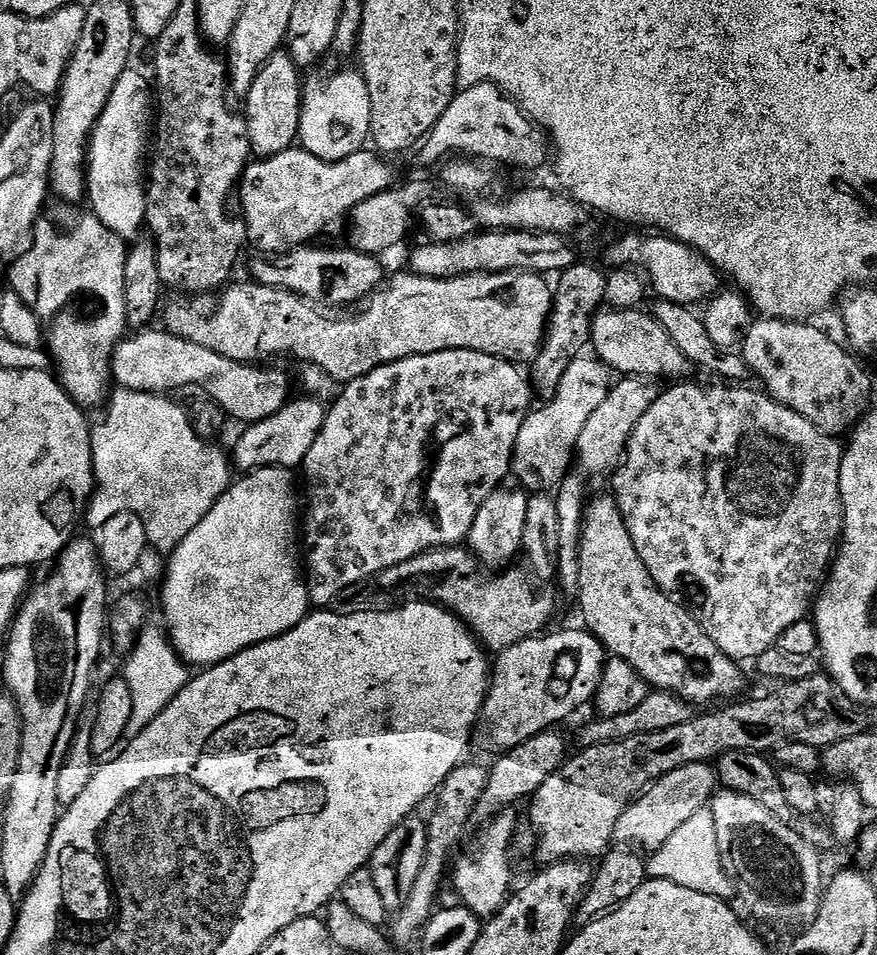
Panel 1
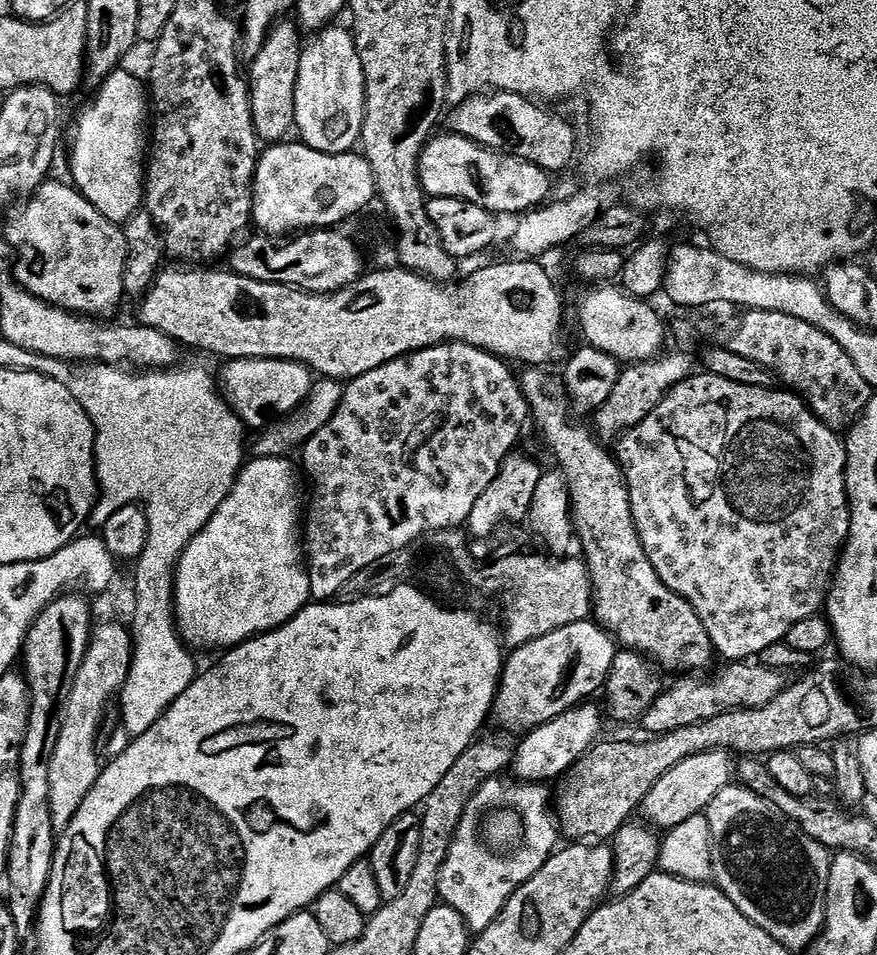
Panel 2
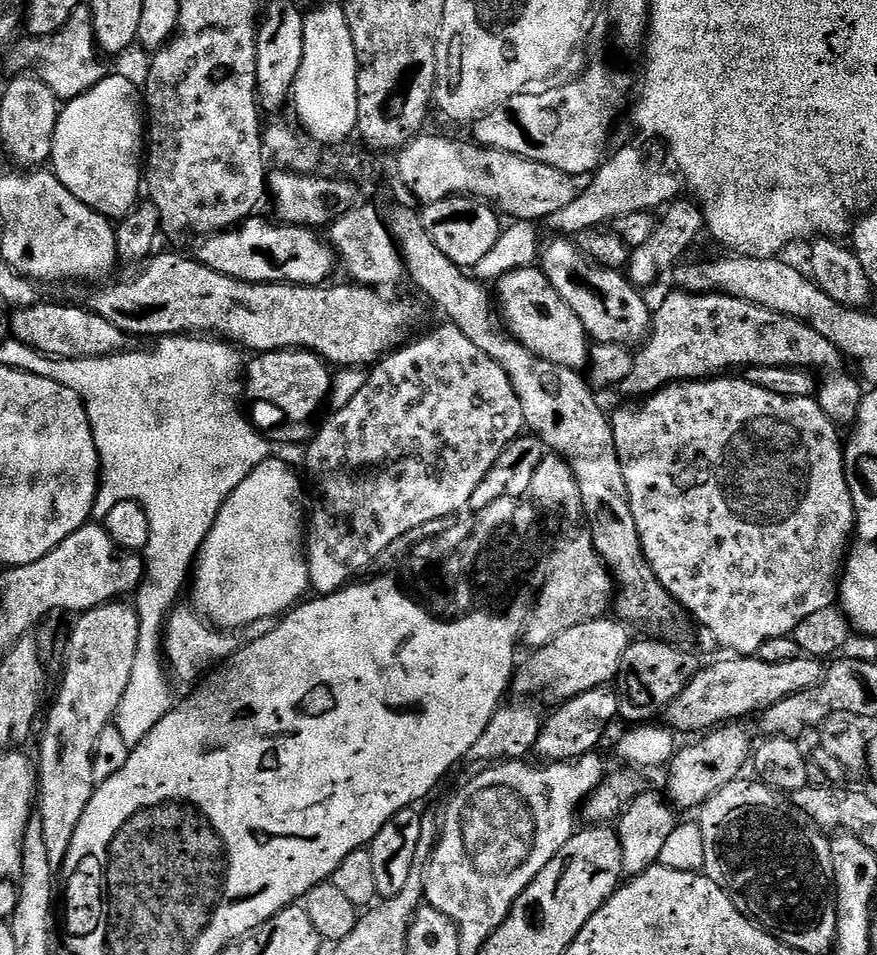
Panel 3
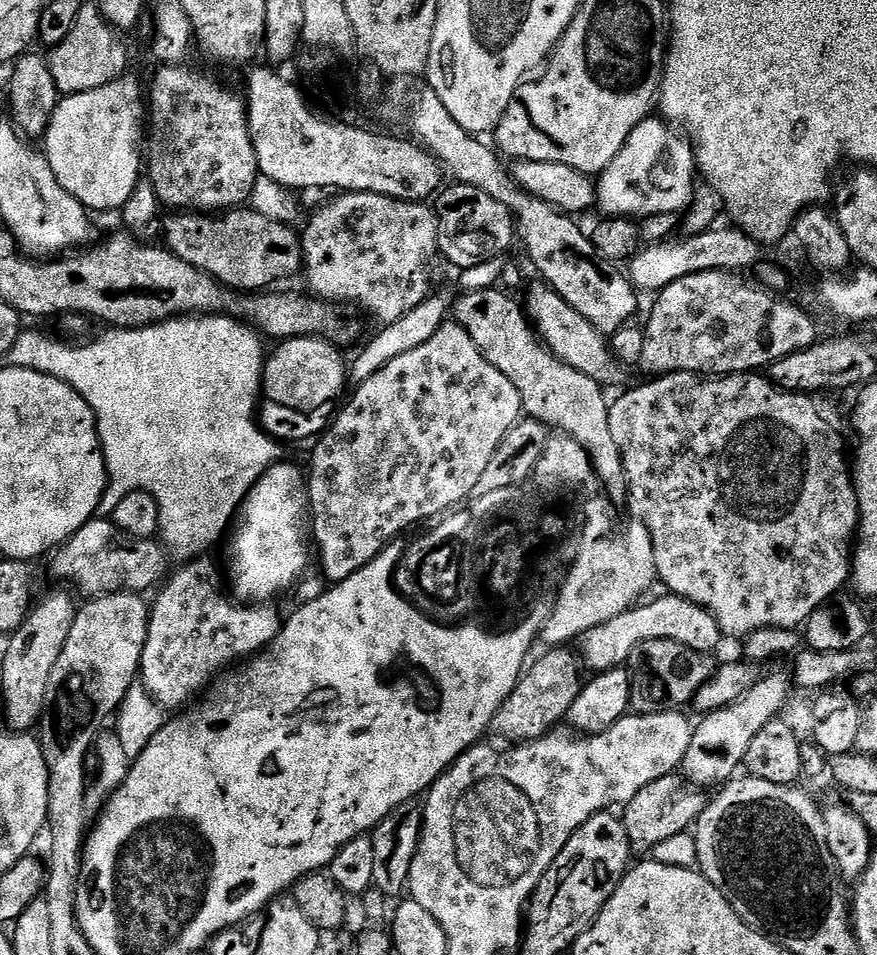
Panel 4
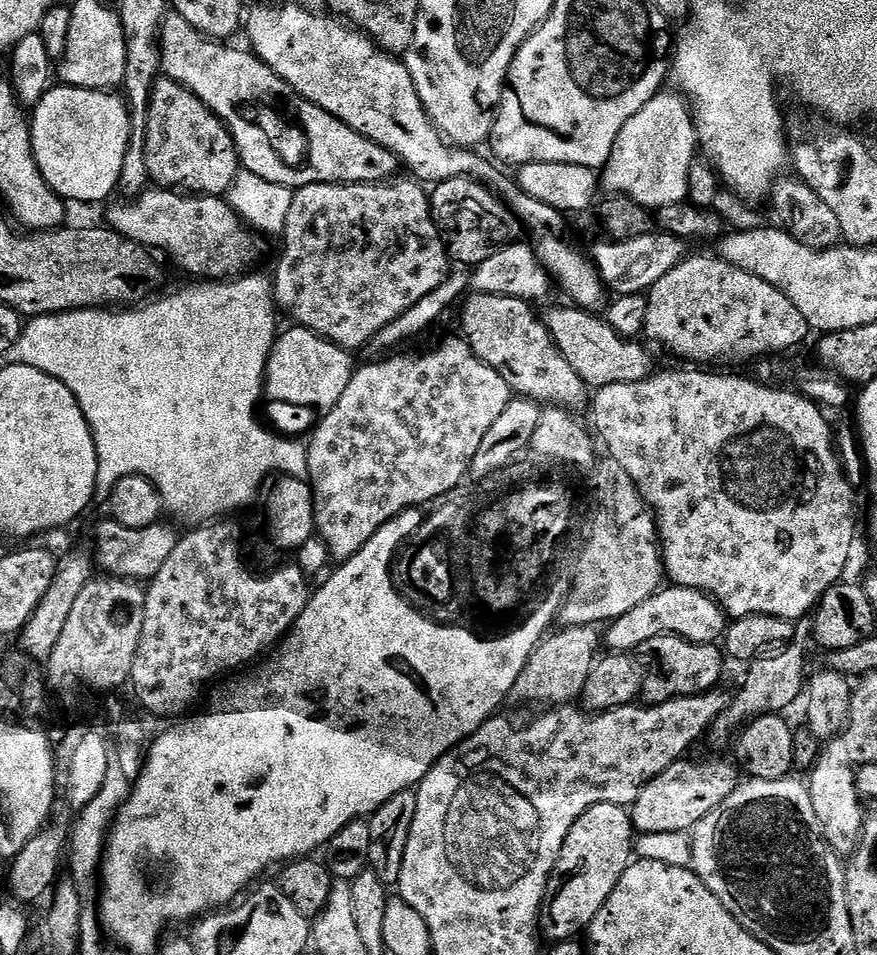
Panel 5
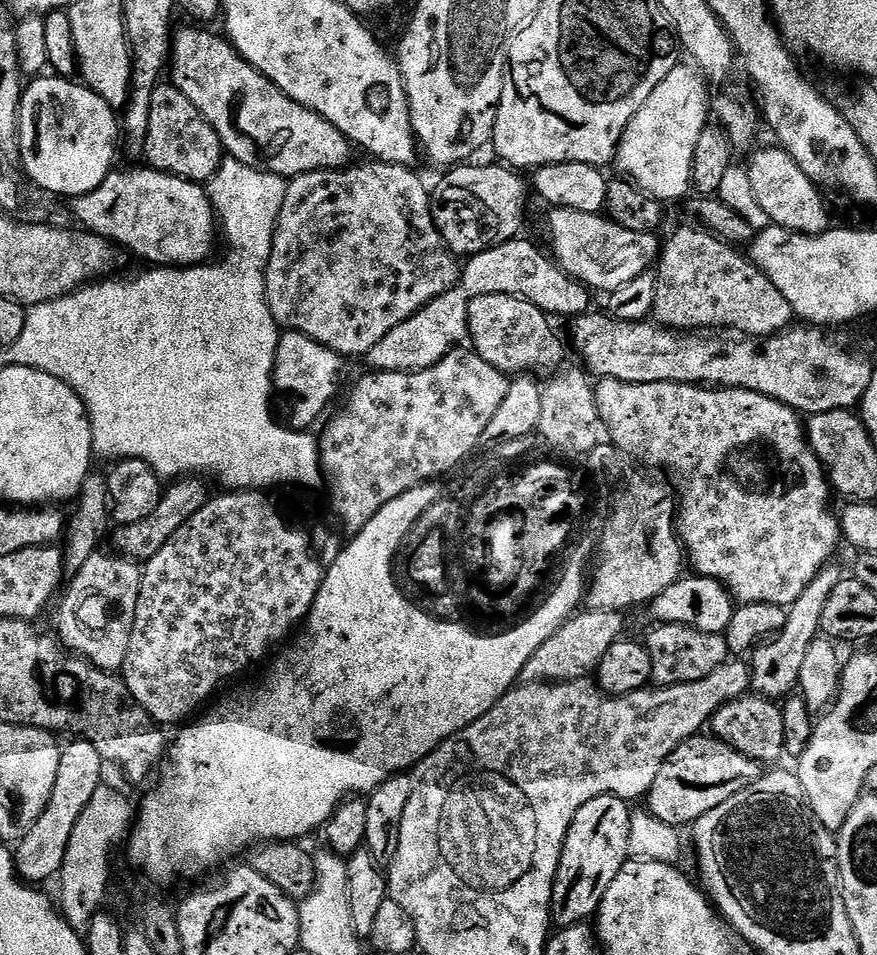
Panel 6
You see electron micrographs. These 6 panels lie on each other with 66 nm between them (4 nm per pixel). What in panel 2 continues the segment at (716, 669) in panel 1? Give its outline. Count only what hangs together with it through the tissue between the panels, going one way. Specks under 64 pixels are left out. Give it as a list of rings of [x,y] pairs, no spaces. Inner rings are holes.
[[[528,366],[519,373],[520,388],[528,400],[531,419],[536,420],[544,440],[548,443],[556,460],[559,471],[568,482],[568,493],[572,499],[574,528],[578,533],[578,544],[584,547],[583,559],[588,566],[592,578],[594,593],[594,620],[599,624],[621,649],[629,652],[645,653],[653,664],[665,673],[680,671],[680,674],[700,674],[714,657],[714,649],[710,642],[710,634],[706,634],[706,626],[702,626],[702,618],[674,590],[670,590],[658,578],[650,558],[646,558],[646,550],[640,541],[638,530],[634,526],[632,507],[628,486],[624,483],[624,470],[619,459],[603,448],[601,437],[591,427],[583,424],[583,419],[573,415],[573,401],[568,397],[567,386],[559,375],[548,372],[544,366]]]

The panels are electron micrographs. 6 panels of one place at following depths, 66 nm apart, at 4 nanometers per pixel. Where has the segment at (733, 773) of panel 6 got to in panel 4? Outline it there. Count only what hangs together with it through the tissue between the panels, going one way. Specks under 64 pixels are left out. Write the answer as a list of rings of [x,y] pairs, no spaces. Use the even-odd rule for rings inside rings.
[[[683,775],[663,776],[638,790],[628,804],[623,805],[622,819],[624,829],[633,853],[652,853],[666,838],[689,831],[696,819],[704,812],[706,796],[701,789],[691,785]]]

